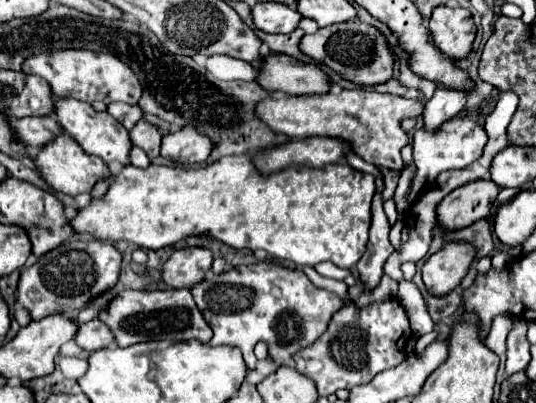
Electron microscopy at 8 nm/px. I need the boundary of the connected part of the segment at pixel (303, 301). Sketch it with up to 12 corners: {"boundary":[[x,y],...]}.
{"boundary":[[301,268],[209,272],[191,292],[249,369],[259,340],[281,366],[343,304]]}

